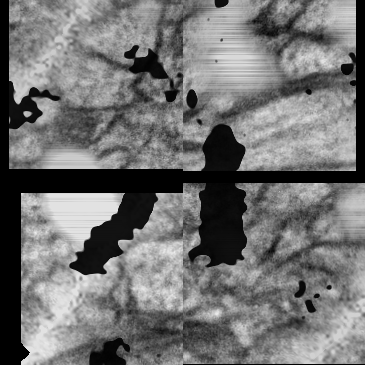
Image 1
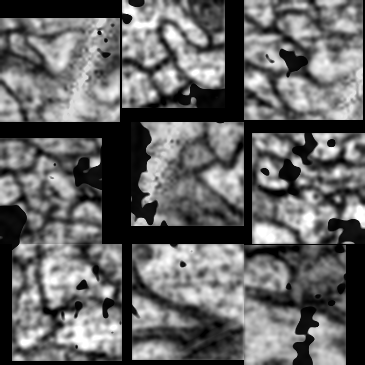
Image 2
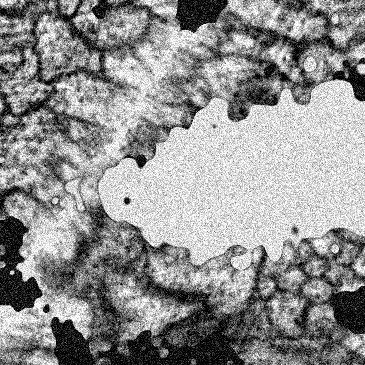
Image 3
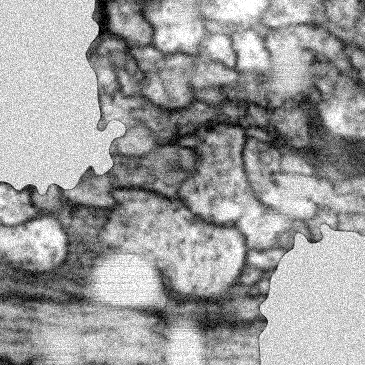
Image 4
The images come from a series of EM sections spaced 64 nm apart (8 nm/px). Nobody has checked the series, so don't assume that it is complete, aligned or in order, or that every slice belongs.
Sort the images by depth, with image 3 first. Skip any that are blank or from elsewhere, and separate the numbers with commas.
3, 2, 1, 4

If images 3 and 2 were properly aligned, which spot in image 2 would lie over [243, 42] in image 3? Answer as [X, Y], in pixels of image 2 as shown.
[94, 213]

